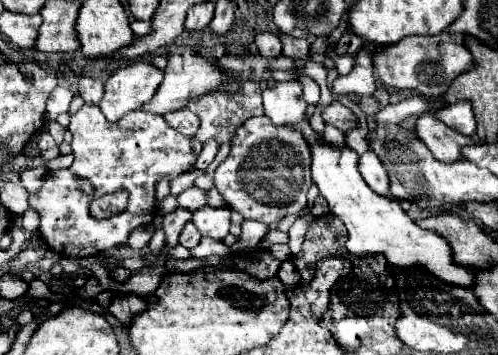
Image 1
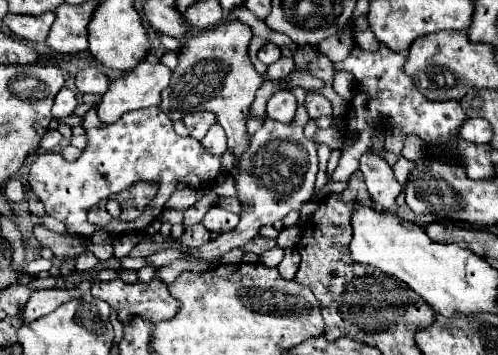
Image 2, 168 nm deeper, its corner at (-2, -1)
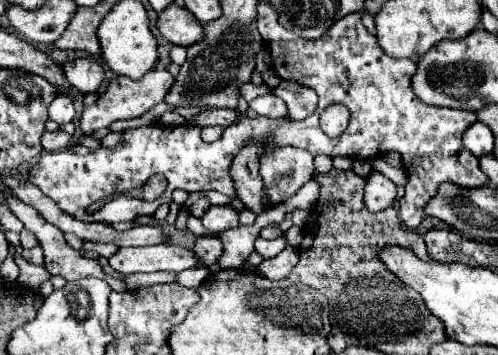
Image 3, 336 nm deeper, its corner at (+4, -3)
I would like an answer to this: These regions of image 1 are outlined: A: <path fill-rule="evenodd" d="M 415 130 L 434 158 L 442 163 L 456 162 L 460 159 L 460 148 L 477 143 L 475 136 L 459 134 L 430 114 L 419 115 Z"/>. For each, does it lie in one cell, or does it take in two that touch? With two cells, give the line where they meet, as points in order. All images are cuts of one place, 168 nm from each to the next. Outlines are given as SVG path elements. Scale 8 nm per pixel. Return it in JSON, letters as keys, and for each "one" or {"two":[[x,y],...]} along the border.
{"A":"one"}

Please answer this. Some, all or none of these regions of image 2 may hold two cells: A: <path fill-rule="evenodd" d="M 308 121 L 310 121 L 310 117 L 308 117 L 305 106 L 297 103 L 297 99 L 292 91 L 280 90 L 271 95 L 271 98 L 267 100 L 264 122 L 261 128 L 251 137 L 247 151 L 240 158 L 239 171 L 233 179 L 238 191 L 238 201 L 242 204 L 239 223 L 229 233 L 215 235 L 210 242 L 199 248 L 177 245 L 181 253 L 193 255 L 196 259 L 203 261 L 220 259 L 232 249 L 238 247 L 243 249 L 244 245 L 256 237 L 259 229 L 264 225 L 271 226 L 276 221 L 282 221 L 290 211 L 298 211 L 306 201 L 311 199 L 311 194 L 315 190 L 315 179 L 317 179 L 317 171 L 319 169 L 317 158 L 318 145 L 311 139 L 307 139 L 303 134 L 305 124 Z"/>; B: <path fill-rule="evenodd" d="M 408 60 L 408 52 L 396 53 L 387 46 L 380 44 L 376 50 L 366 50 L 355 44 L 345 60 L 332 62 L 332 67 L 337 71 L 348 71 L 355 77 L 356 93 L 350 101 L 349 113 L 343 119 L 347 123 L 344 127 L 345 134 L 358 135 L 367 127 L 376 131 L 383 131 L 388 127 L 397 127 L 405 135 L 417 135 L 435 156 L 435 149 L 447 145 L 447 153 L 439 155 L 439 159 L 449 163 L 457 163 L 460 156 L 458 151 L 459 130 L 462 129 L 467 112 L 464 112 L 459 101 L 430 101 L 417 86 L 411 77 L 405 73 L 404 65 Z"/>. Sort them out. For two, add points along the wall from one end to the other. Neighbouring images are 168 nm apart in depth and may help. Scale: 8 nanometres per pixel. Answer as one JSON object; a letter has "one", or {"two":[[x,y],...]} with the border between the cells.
{"A":{"two":[[298,104],[294,117],[289,122],[280,122],[265,116]]},"B":"one"}

